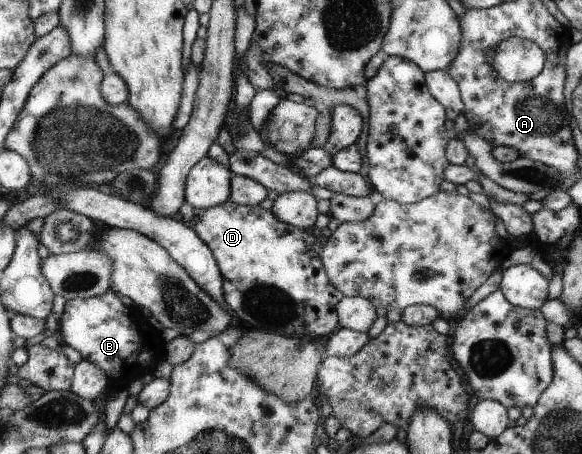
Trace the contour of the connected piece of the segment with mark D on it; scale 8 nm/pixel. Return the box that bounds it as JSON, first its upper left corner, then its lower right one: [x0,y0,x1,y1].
[192,199,344,338]

